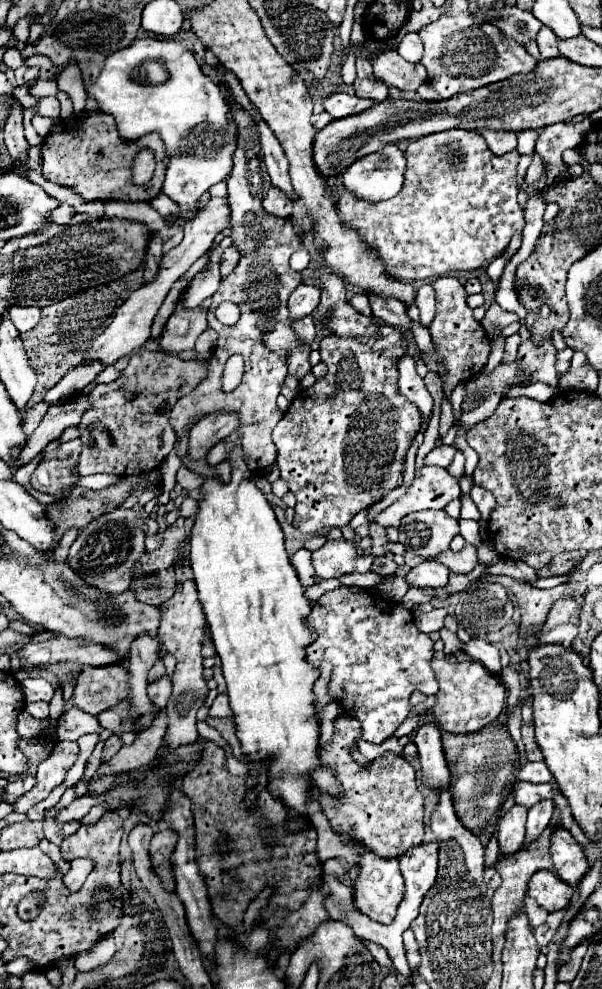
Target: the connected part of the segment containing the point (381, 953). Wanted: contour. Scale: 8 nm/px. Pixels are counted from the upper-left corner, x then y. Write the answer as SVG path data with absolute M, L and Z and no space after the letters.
M365 939L361 940L365 943L365 946L369 949L371 955L373 955L373 959L379 963L382 969L394 969L393 963L383 947Z

